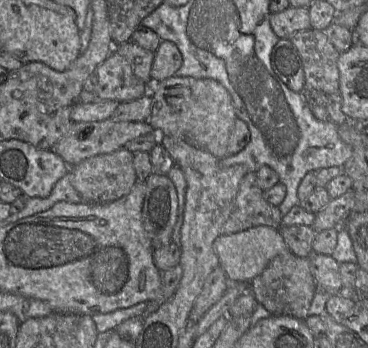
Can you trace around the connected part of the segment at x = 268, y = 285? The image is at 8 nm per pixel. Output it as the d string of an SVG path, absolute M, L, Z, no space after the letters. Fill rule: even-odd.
M286 252L273 258L264 271L249 282L249 291L257 305L270 315L287 315L305 320L316 292L316 282L309 258Z

